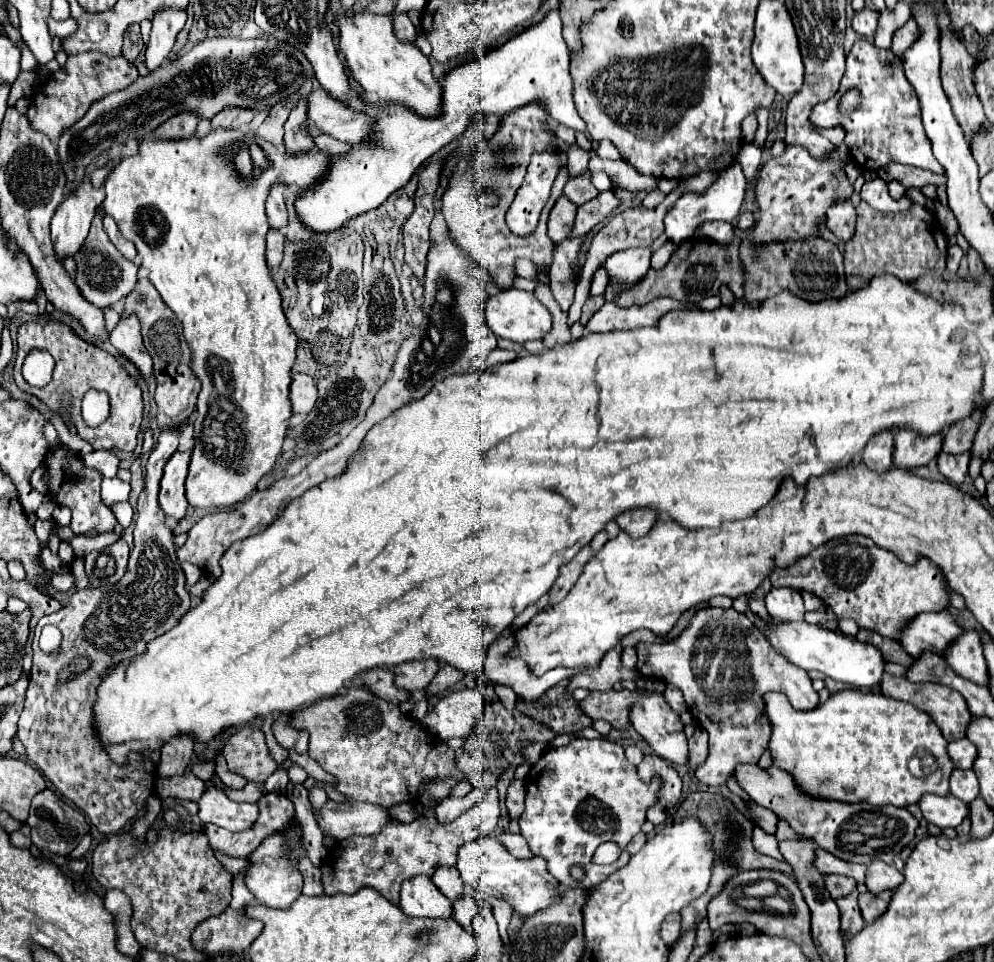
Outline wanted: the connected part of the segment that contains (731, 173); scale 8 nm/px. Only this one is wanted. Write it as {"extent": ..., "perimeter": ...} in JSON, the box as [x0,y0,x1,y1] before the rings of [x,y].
{"extent":[665,162,747,244],"perimeter":[[[733,162],[729,170],[723,170],[721,176],[711,184],[711,188],[705,194],[685,194],[681,196],[665,214],[665,232],[671,242],[681,244],[683,240],[691,238],[695,228],[703,224],[705,220],[725,220],[733,222],[733,218],[739,216],[739,208],[745,198],[745,188],[747,188],[747,178],[739,166],[739,162]]]}

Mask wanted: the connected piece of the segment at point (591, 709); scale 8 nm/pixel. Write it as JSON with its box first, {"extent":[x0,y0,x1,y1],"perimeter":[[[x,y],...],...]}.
{"extent":[577,690,639,730],"perimeter":[[[609,690],[609,692],[589,692],[589,696],[577,702],[579,710],[591,720],[607,720],[617,730],[627,730],[631,726],[629,712],[639,700],[639,694],[629,690]]]}

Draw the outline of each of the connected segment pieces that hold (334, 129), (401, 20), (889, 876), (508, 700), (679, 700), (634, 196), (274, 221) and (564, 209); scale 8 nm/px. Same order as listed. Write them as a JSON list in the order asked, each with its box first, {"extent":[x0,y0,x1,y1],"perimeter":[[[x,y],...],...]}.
[{"extent":[307,90,373,144],"perimeter":[[[313,90],[307,102],[309,124],[319,126],[335,140],[363,144],[373,134],[373,118],[369,114],[345,106],[343,102],[331,98],[325,90]]]},{"extent":[389,12,415,42],"perimeter":[[[391,12],[389,16],[393,16],[393,30],[395,30],[395,36],[403,42],[415,42],[415,26],[413,22],[407,18],[407,14],[397,14],[397,12]]]},{"extent":[865,860,905,894],"perimeter":[[[875,860],[873,864],[867,866],[865,884],[867,884],[869,892],[873,892],[873,894],[883,892],[883,890],[895,890],[903,880],[905,880],[903,874],[895,866],[885,864],[881,860]]]},{"extent":[489,682,515,710],"perimeter":[[[489,682],[489,684],[491,684],[491,688],[495,690],[495,694],[501,698],[503,706],[505,706],[507,710],[513,710],[513,708],[515,708],[515,692],[513,692],[509,686],[501,686],[501,684],[497,684],[497,682]]]},{"extent":[663,684,687,714],"perimeter":[[[667,684],[667,688],[665,688],[665,692],[663,692],[663,696],[665,696],[665,700],[667,700],[667,704],[677,712],[677,714],[683,714],[683,712],[687,712],[687,706],[685,706],[685,700],[683,700],[683,694],[681,694],[681,690],[677,690],[675,686],[669,686]]]},{"extent":[613,188,648,212],"perimeter":[[[616,188],[613,192],[615,196],[621,200],[621,205],[618,208],[618,212],[622,212],[628,208],[641,205],[643,199],[648,194],[648,191],[641,191],[636,193],[621,188]]]},{"extent":[267,184,287,230],"perimeter":[[[275,184],[267,198],[267,220],[269,220],[269,228],[273,230],[281,230],[283,226],[287,226],[287,206],[283,192],[285,188],[281,184]]]},{"extent":[547,196,577,244],"perimeter":[[[561,196],[555,202],[555,206],[549,214],[549,222],[547,222],[547,234],[555,244],[569,236],[575,214],[577,214],[577,206],[573,206],[573,202],[567,196]]]}]

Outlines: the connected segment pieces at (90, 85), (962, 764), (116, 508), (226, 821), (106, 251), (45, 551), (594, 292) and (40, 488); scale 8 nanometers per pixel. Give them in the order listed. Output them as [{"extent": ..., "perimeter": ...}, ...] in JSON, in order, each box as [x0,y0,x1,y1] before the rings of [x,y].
[{"extent":[27,52,137,142],"perimeter":[[[99,52],[69,56],[67,64],[51,74],[51,78],[35,90],[35,94],[31,96],[33,104],[29,106],[27,118],[35,130],[47,134],[55,142],[61,132],[71,128],[79,118],[83,118],[83,114],[87,114],[93,102],[105,98],[111,92],[127,88],[135,80],[137,68],[125,58],[107,58]]]},{"extent":[949,738,977,770],"perimeter":[[[967,738],[953,740],[953,742],[949,742],[949,756],[957,768],[967,770],[973,766],[973,762],[977,758],[977,746],[973,742],[969,742]]]},{"extent":[111,502,133,528],"perimeter":[[[117,502],[117,504],[113,504],[113,506],[111,506],[111,512],[115,514],[117,522],[119,522],[123,528],[127,528],[127,526],[131,524],[131,520],[133,520],[133,508],[131,508],[129,502]]]},{"extent":[199,786,259,832],"perimeter":[[[209,786],[199,800],[201,822],[211,822],[229,832],[243,832],[259,818],[257,804],[233,802],[227,798],[225,790]]]},{"extent":[73,210,139,308],"perimeter":[[[97,210],[95,218],[93,218],[93,224],[91,224],[91,230],[89,230],[89,236],[85,238],[81,250],[73,256],[75,264],[77,264],[77,276],[75,276],[75,284],[79,288],[79,292],[83,294],[83,298],[87,298],[87,302],[95,304],[97,308],[107,308],[107,306],[113,306],[117,300],[125,298],[127,294],[133,292],[135,288],[135,282],[137,282],[137,270],[139,270],[139,264],[137,262],[131,262],[127,260],[109,240],[109,236],[105,234],[103,230],[103,224],[101,224],[101,212]]]},{"extent":[41,548,69,574],"perimeter":[[[41,548],[41,558],[43,558],[43,564],[45,564],[47,570],[57,572],[57,574],[61,574],[61,572],[69,572],[69,566],[65,566],[65,562],[63,562],[59,556],[51,554],[49,548]]]},{"extent":[589,268,609,296],"perimeter":[[[605,268],[597,270],[597,274],[593,274],[593,280],[591,280],[591,290],[589,290],[589,296],[599,296],[599,294],[605,294],[607,284],[609,284],[607,270],[605,270]]]},{"extent":[31,466,49,494],"perimeter":[[[43,466],[33,472],[31,484],[33,484],[33,488],[35,488],[37,492],[41,492],[41,494],[47,494],[47,492],[49,492],[49,490],[47,490],[47,486],[49,486],[49,474],[47,474],[47,470],[43,470]]]}]

